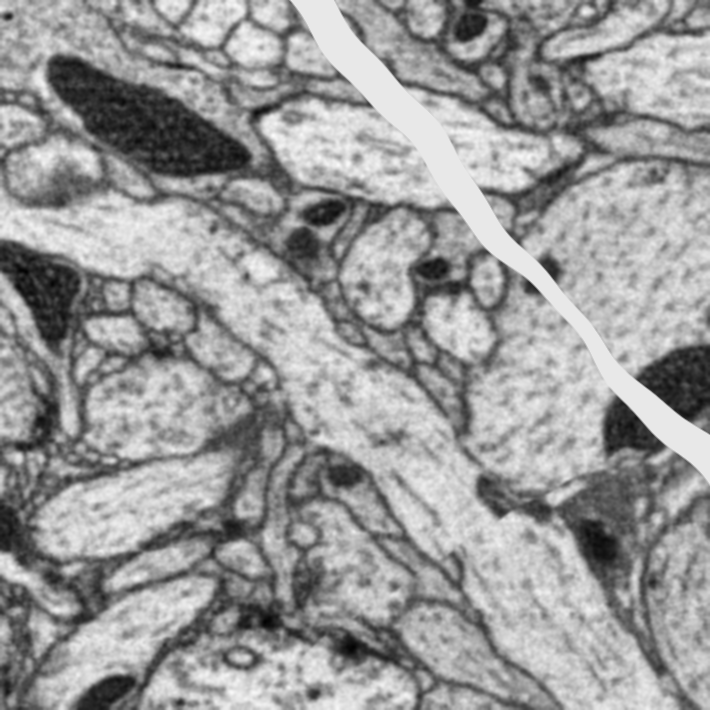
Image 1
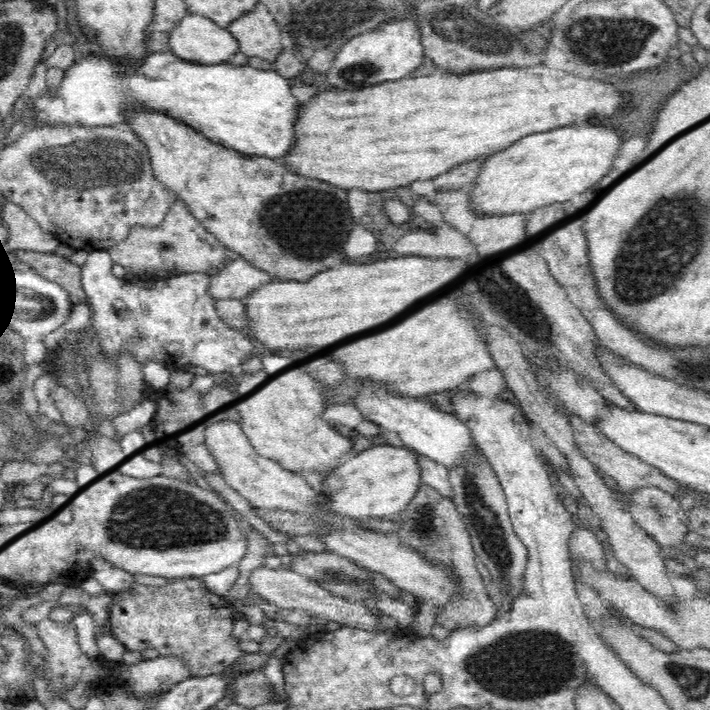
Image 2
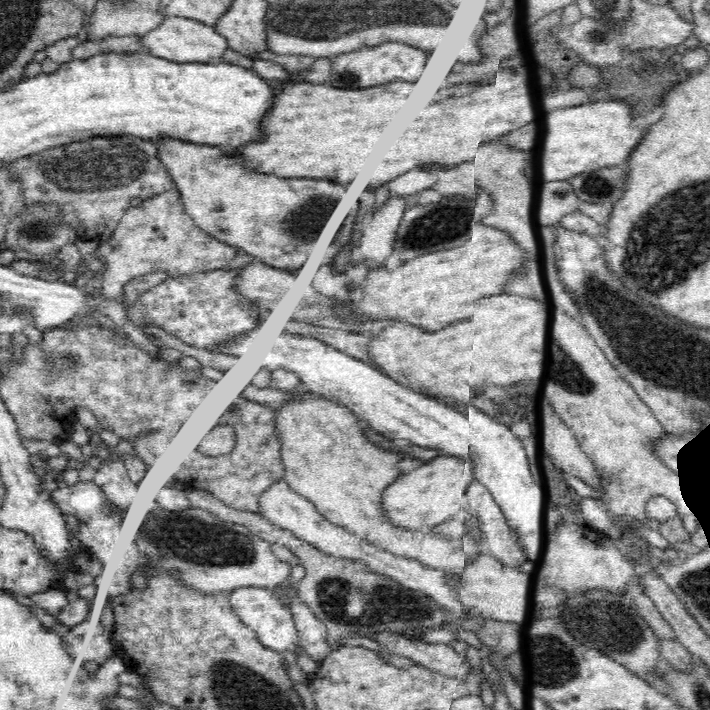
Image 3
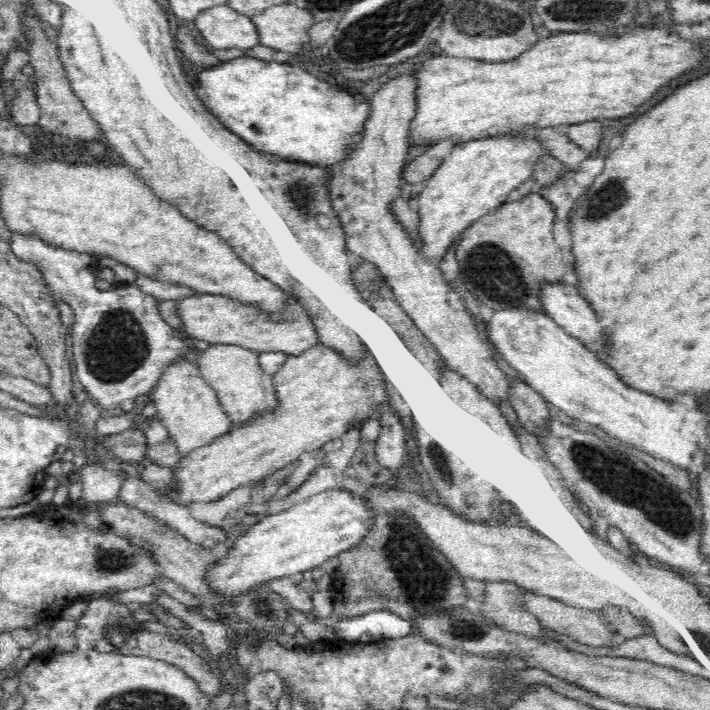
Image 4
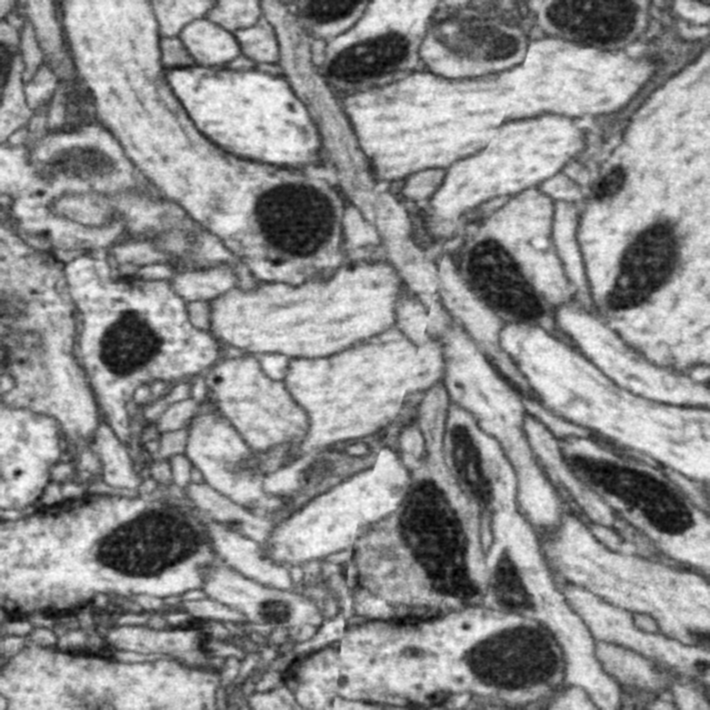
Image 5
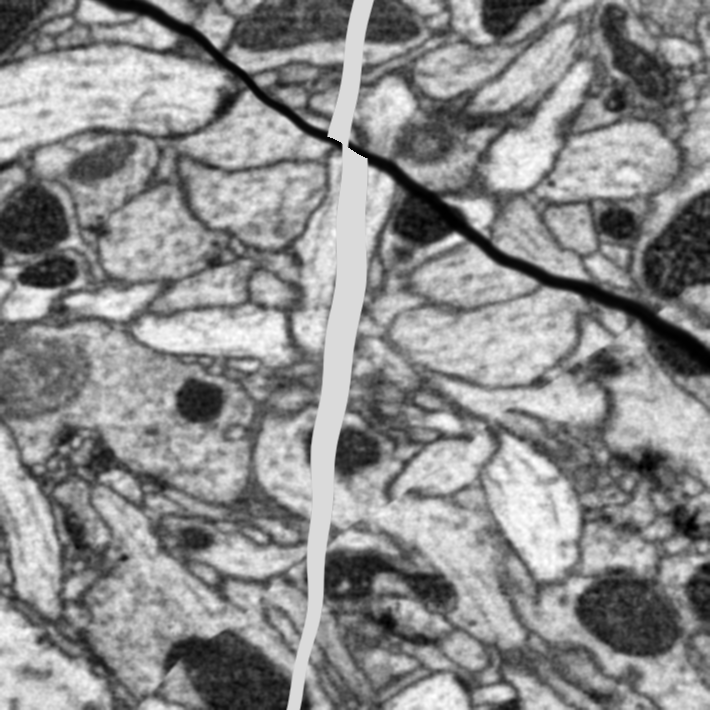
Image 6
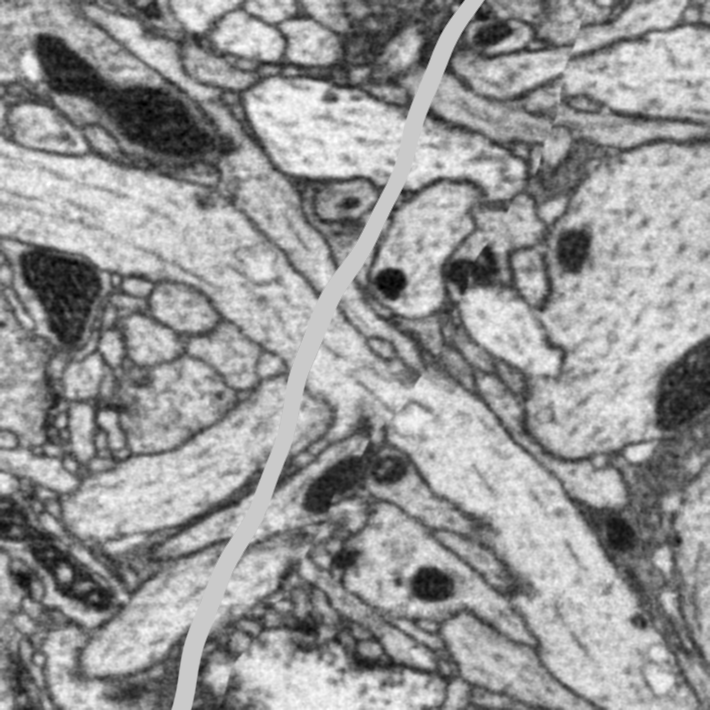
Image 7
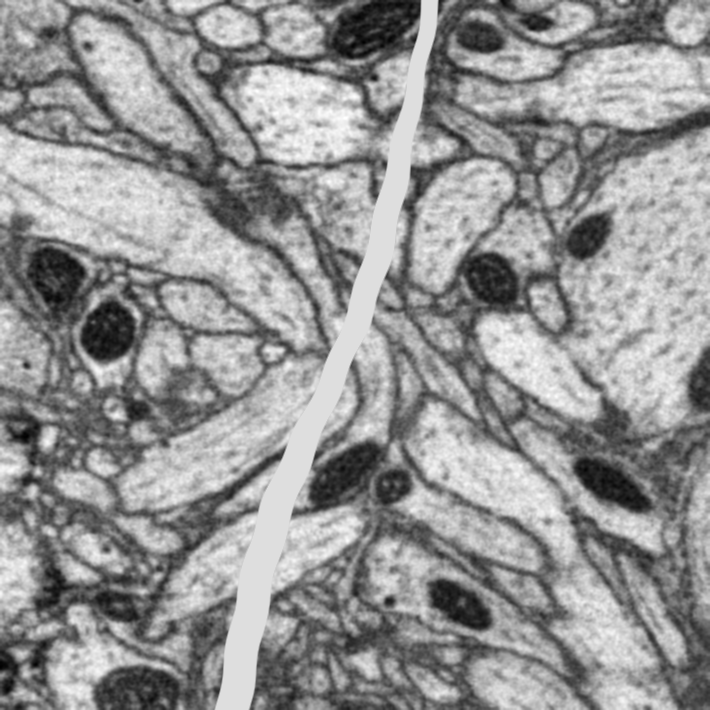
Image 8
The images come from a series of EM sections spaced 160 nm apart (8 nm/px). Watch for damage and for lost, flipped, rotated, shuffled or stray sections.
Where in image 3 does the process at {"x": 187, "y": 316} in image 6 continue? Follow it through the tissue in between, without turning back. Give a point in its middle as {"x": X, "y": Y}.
{"x": 500, "y": 463}

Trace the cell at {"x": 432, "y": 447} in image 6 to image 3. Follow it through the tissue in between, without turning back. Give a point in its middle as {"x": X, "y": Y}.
{"x": 427, "y": 497}

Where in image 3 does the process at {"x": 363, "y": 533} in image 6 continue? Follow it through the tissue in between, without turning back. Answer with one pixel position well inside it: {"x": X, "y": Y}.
{"x": 212, "y": 556}

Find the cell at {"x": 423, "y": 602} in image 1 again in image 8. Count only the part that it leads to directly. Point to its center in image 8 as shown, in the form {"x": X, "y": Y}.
{"x": 523, "y": 687}

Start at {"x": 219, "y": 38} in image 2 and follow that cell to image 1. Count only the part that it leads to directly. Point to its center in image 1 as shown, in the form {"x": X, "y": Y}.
{"x": 250, "y": 45}

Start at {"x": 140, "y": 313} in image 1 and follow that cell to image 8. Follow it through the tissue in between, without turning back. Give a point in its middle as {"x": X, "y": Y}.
{"x": 193, "y": 304}

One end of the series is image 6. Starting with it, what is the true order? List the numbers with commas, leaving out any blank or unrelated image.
6, 3, 2, 5, 4, 8, 7, 1

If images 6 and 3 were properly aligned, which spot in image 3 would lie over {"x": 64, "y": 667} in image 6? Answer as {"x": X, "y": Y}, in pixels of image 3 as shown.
{"x": 97, "y": 674}

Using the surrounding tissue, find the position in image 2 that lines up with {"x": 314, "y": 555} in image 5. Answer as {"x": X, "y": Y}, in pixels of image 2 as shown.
{"x": 312, "y": 536}

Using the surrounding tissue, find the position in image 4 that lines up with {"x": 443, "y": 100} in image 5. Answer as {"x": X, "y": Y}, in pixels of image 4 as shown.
{"x": 454, "y": 81}

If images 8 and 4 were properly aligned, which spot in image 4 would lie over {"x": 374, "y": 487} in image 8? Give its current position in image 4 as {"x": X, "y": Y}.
{"x": 353, "y": 495}

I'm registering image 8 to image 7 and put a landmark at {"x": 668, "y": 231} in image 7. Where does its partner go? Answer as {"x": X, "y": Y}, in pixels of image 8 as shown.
{"x": 665, "y": 238}

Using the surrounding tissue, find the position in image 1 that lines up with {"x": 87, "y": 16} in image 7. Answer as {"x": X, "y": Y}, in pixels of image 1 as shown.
{"x": 92, "y": 28}

